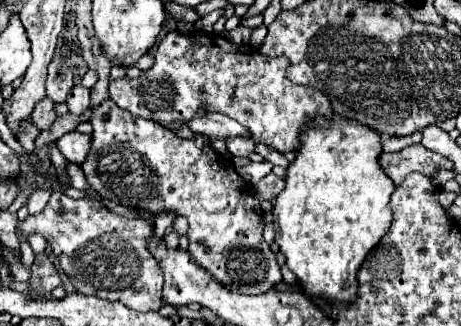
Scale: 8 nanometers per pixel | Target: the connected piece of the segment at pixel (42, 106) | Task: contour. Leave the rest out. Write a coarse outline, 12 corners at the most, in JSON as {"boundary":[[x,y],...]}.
{"boundary":[[46,97],[32,113],[32,125],[50,129],[56,119],[54,103]]}

